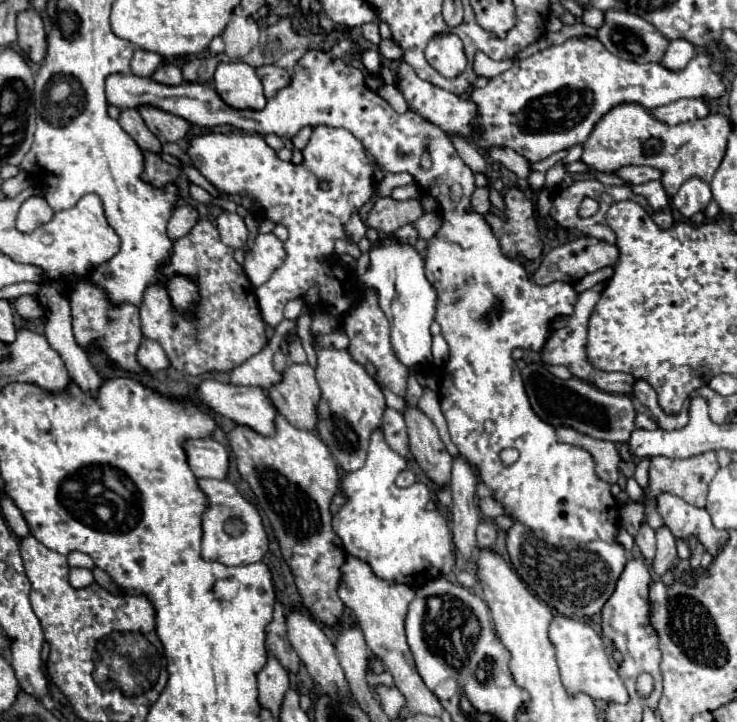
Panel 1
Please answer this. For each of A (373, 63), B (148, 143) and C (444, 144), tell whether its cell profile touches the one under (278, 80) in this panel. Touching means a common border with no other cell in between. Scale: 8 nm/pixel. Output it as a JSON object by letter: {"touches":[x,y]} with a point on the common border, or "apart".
{"A":"apart","B":"apart","C":{"touches":[283,88]}}

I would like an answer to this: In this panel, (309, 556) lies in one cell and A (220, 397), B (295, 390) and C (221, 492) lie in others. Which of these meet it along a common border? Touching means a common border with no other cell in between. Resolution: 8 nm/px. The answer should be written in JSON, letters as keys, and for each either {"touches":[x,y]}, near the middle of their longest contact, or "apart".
{"A":{"touches":[260,433]},"B":{"touches":[295,426]},"C":{"touches":[260,511]}}

